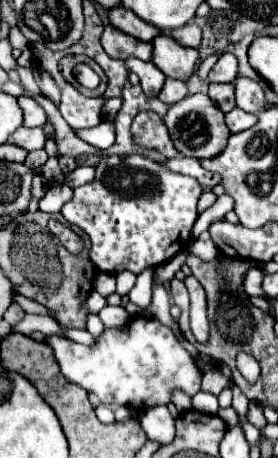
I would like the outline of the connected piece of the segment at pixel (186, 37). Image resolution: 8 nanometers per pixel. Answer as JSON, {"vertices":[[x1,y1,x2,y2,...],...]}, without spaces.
{"vertices":[[190,22,190,24,186,24,186,26,182,26,182,28,176,28,176,30,170,30,170,36,176,40,176,42,180,42,182,46,190,46,190,48,198,48,198,44,200,44,200,28,194,24,194,22]]}

